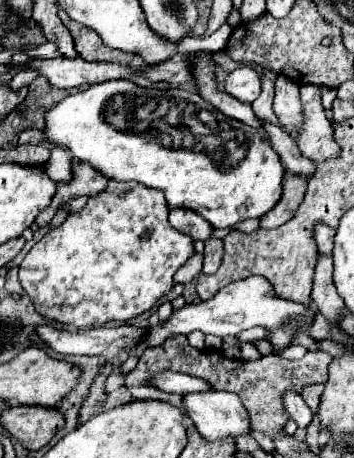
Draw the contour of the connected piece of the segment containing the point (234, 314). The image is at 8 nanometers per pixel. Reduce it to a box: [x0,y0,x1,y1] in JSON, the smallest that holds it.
[143,275,317,353]

